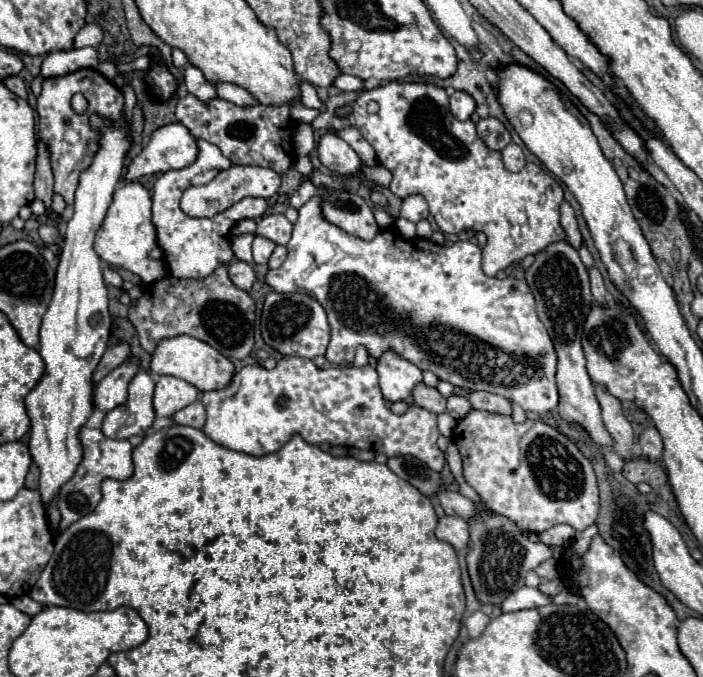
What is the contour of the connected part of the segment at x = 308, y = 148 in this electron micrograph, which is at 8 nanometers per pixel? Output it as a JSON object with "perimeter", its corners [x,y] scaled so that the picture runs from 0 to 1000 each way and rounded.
{"perimeter":[[[427,183],[421,186],[418,195],[418,219],[424,230],[438,230],[447,222],[450,210],[447,210],[447,192],[441,183]]]}

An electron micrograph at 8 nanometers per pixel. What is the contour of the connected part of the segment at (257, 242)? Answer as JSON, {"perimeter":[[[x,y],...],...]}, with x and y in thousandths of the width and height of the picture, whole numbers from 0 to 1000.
{"perimeter":[[[361,349],[361,357],[358,357],[358,375],[361,375],[361,387],[364,390],[378,390],[384,375],[390,372],[393,360],[381,352],[373,352],[373,349]]]}

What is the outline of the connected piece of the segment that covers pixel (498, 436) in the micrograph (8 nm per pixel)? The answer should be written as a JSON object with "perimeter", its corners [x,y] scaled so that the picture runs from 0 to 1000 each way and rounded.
{"perimeter":[[[671,606],[660,620],[651,623],[643,653],[654,665],[663,712],[683,730],[686,742],[697,753],[703,753],[711,762],[720,762],[743,783],[768,789],[791,774],[808,774],[819,786],[828,786],[836,777],[848,774],[853,744],[842,682],[831,677],[831,671],[819,662],[819,656],[811,653],[802,641],[797,641],[791,632],[765,620],[731,626],[725,614]]]}

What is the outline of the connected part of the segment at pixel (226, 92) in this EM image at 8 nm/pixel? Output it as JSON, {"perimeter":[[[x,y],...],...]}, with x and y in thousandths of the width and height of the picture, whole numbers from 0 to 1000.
{"perimeter":[[[307,124],[307,133],[310,133],[310,142],[324,148],[324,151],[333,151],[336,157],[353,157],[353,154],[364,154],[364,148],[341,127],[333,127],[333,124]]]}

